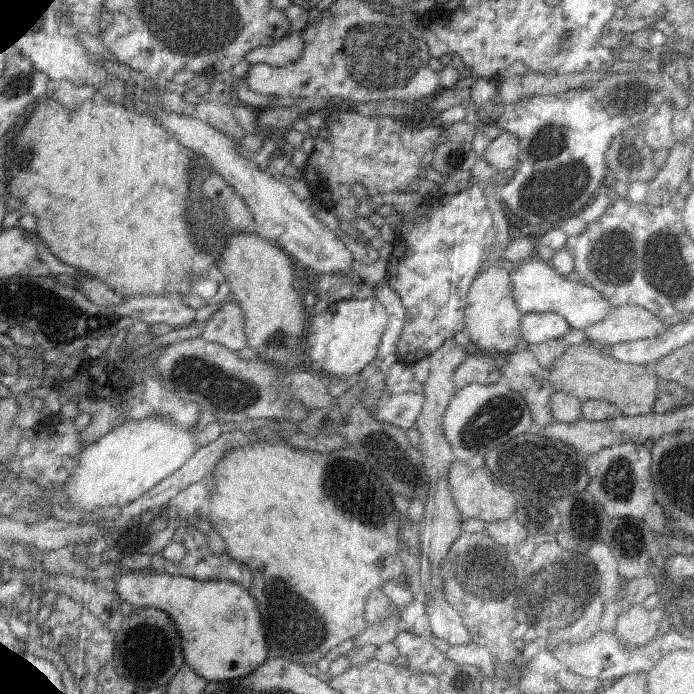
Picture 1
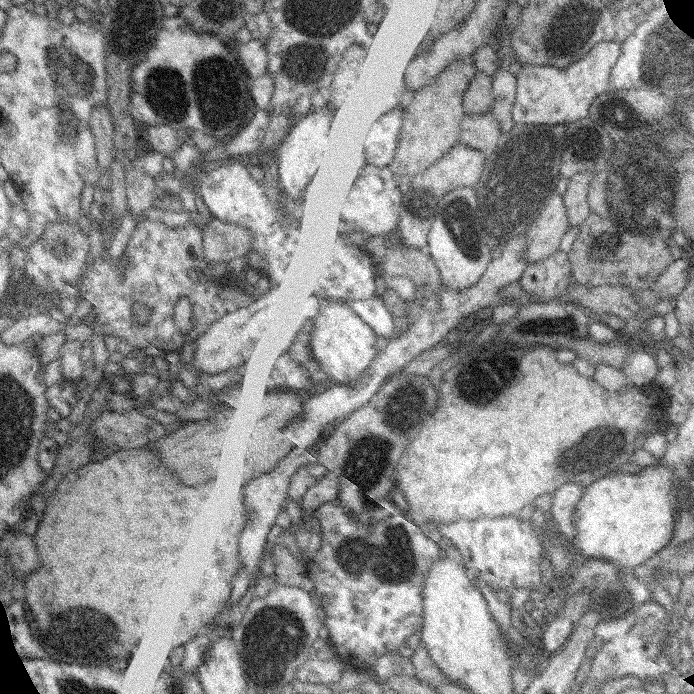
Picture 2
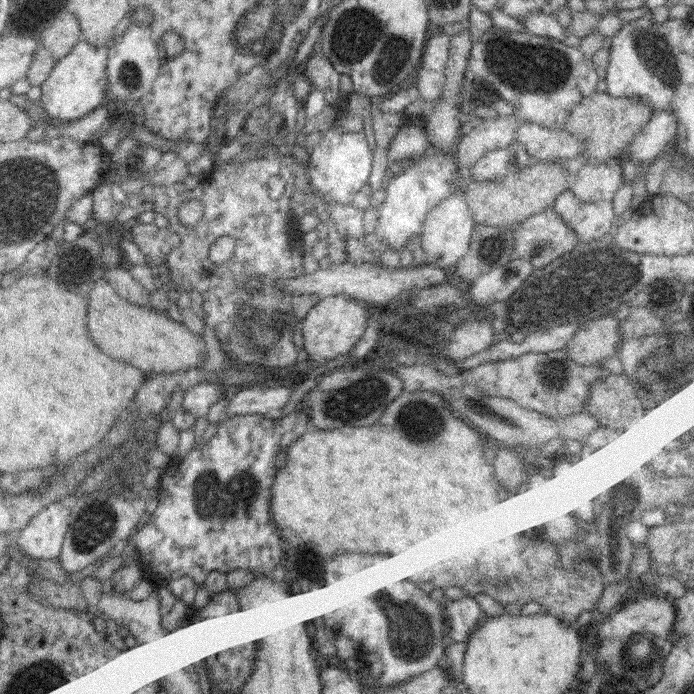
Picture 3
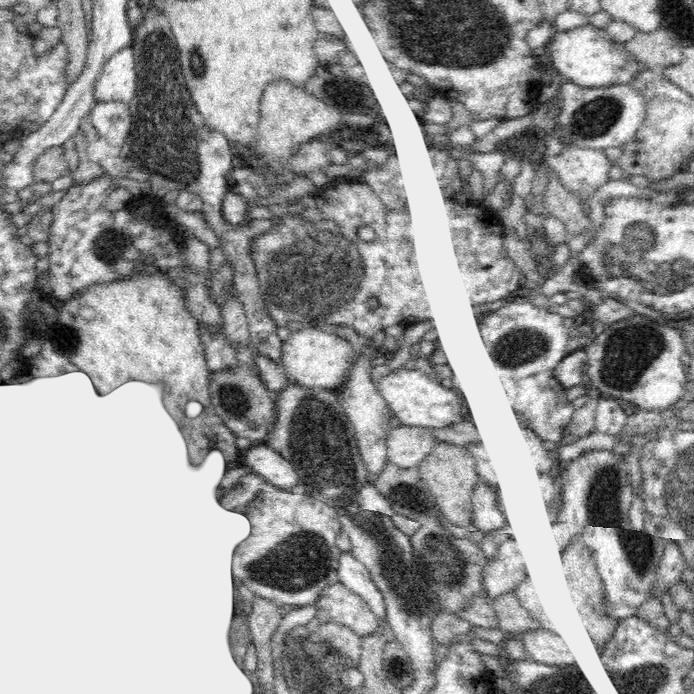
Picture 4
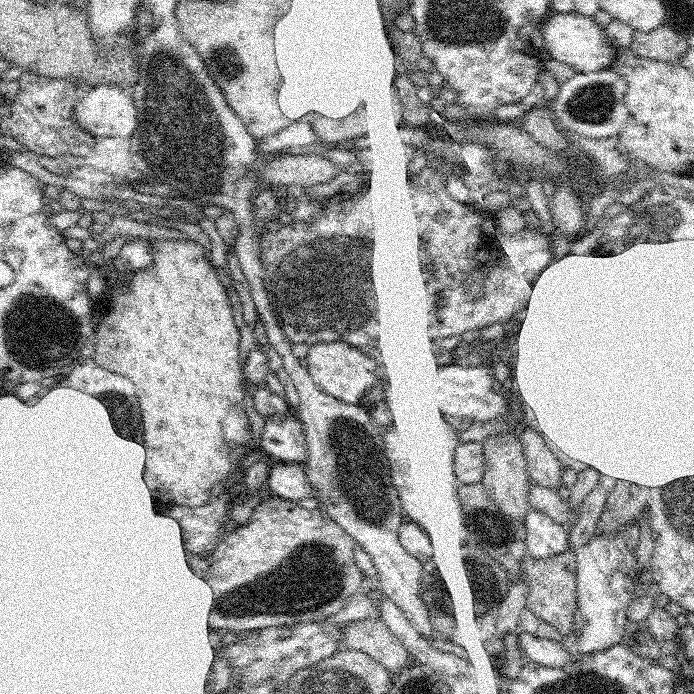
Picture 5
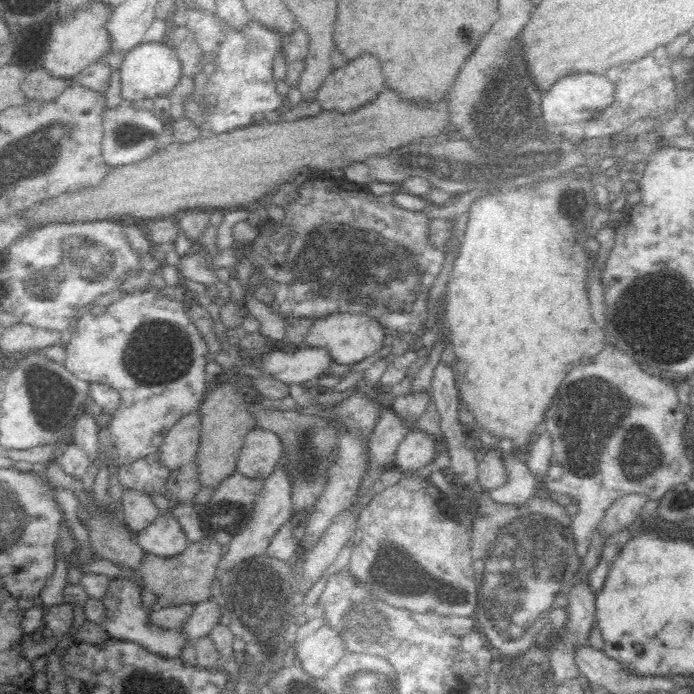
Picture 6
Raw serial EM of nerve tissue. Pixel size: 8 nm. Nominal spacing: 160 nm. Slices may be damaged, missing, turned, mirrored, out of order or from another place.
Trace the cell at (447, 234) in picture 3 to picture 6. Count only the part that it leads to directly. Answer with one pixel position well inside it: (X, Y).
(260, 453)

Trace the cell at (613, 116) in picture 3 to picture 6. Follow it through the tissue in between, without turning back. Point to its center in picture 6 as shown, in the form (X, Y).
(178, 581)

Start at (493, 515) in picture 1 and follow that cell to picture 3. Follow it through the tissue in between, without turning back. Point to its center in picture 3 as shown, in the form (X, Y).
(595, 340)

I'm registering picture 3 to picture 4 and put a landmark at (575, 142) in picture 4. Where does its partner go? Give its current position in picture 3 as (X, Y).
(152, 110)

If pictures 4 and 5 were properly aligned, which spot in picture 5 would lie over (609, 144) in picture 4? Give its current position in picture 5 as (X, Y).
(624, 124)

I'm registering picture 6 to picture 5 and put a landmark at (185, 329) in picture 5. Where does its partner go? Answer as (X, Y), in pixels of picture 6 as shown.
(503, 314)

